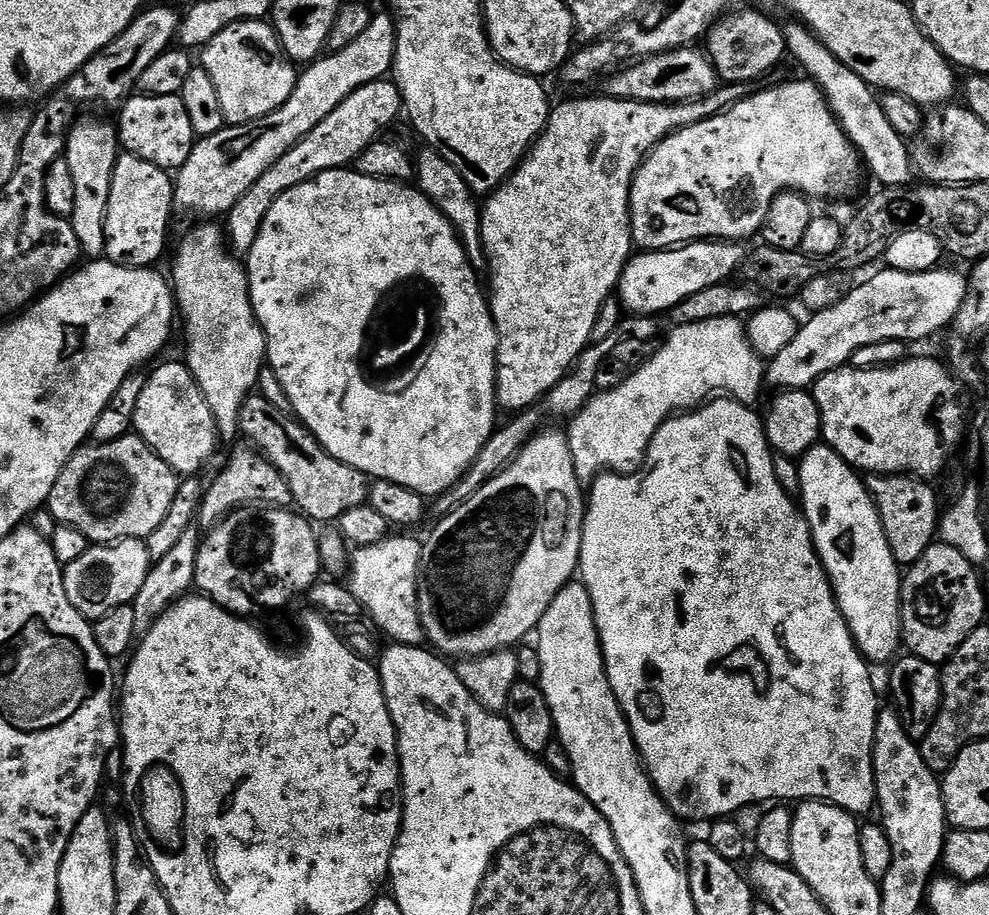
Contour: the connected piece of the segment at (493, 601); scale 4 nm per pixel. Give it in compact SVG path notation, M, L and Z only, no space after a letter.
M541 430L529 440L527 446L517 454L508 467L503 468L478 494L474 494L456 509L439 517L440 521L432 528L432 533L422 544L420 573L418 574L418 614L424 627L424 639L439 655L445 658L467 658L485 656L491 652L511 649L519 645L523 636L531 637L540 627L542 614L550 606L561 590L577 575L580 567L580 547L584 533L584 514L586 511L586 492L574 470L574 458L570 454L567 435L563 431L548 432Z

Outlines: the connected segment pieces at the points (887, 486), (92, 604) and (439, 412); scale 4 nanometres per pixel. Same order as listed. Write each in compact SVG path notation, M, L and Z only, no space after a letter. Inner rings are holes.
M872 474L866 480L868 493L876 503L876 509L882 520L886 532L886 542L890 542L890 550L894 554L896 563L901 566L910 566L922 558L922 554L937 539L937 527L941 520L942 510L936 502L936 492L931 488L929 481L907 474Z
M120 540L115 546L90 546L82 558L74 558L74 562L63 565L66 598L70 598L74 610L94 622L120 604L131 604L138 590L142 590L153 563L144 540Z
M335 168L315 176L306 183L302 191L300 188L291 188L276 199L274 206L270 206L270 214L266 214L262 222L262 230L258 230L258 239L254 241L254 246L248 252L246 267L252 309L256 321L262 326L264 339L268 341L266 360L274 370L274 374L278 374L278 382L282 382L282 387L286 389L286 398L290 398L295 419L312 433L312 437L331 456L338 458L338 462L346 462L346 466L354 466L354 470L362 470L369 478L389 480L398 486L406 486L425 498L435 498L441 496L443 492L450 491L464 477L474 458L478 458L482 446L486 446L486 442L498 427L496 323L492 320L492 309L486 299L485 289L484 292L480 289L480 280L476 277L479 276L477 269L469 262L464 243L452 229L452 223L428 201L419 187L405 186L394 180L379 180L373 176L364 176L361 172L348 168ZM415 272L420 272L421 278L429 280L436 287L437 294L444 296L444 321L440 324L440 300L430 285L416 280L413 284L404 284L397 290L397 308L384 316L384 324L388 327L384 332L384 360L373 362L372 376L376 380L392 380L396 376L396 366L420 366L427 360L428 368L422 369L420 376L413 378L412 385L408 389L404 388L401 392L383 392L382 389L367 384L363 374L360 373L360 351L364 348L364 335L368 332L368 323L371 322L384 292L390 291L395 286L396 280L414 279Z

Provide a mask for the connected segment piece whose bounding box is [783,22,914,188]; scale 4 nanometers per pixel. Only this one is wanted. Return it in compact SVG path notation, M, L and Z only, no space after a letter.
M799 22L791 23L783 25L787 55L793 56L804 67L803 75L818 85L837 122L842 126L846 138L859 152L863 167L867 171L868 168L872 171L877 185L885 188L911 185L914 180L914 169L909 145L905 137L900 136L898 130L894 130L894 126L890 126L880 105L881 97L871 84L866 83L858 74L854 74L850 66L838 62L838 58L834 58L834 54L826 50L824 43L813 32Z

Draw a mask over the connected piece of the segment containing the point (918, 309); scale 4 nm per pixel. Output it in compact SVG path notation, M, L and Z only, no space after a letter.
M941 266L930 272L883 270L865 284L857 283L838 306L811 313L808 321L797 327L794 342L784 347L779 359L800 360L798 384L808 390L828 372L845 367L862 346L887 340L924 340L939 328L947 329L960 312L970 284L965 273L947 272L946 268Z

